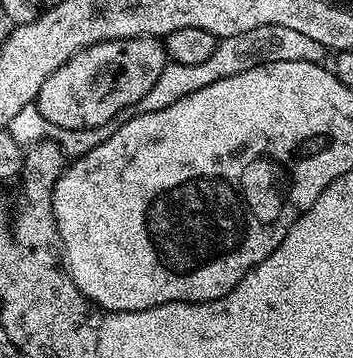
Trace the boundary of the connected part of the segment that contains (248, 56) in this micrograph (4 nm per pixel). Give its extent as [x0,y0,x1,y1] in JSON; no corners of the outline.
[137,26,325,112]

